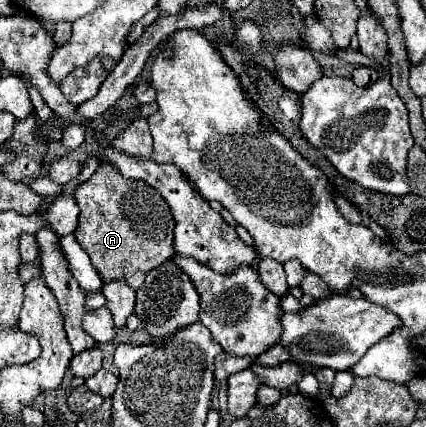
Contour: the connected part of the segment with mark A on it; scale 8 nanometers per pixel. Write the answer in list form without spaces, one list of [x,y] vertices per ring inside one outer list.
[[[104,162],[92,174],[90,180],[76,186],[74,200],[80,208],[78,228],[76,228],[74,236],[80,242],[80,246],[88,252],[94,268],[98,270],[98,274],[104,282],[124,280],[132,290],[138,290],[138,286],[144,282],[146,274],[152,268],[164,264],[168,258],[174,256],[174,218],[170,214],[168,204],[148,184],[124,178],[120,174],[120,170],[116,166],[112,166],[110,162]]]

